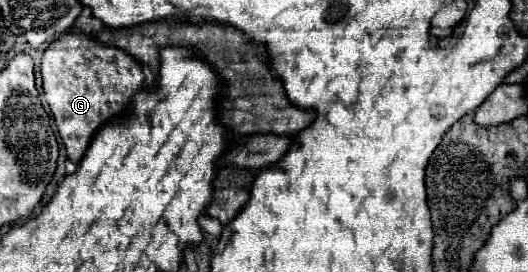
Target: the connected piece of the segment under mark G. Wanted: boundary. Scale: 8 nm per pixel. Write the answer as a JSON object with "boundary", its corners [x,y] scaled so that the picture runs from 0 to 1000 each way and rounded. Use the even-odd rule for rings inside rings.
{"boundary":[[[127,118],[97,154],[81,199],[78,287],[85,368],[104,434],[108,478],[119,507],[127,581],[142,603],[161,574],[172,507],[199,456],[233,426],[256,353],[271,324],[267,235],[241,191],[195,169],[165,125]]]}

